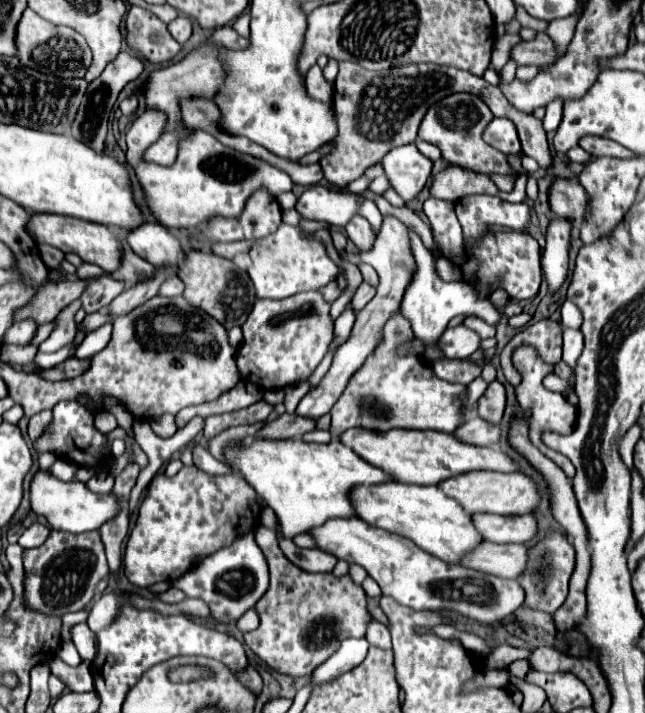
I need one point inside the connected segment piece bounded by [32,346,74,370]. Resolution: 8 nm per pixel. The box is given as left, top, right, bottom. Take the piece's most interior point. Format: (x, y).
(41, 360)

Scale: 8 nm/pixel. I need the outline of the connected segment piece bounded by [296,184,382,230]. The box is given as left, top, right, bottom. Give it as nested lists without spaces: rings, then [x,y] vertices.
[[[314,184],[302,192],[298,198],[296,210],[310,220],[328,220],[334,226],[344,226],[356,214],[364,216],[376,230],[380,228],[382,214],[378,212],[376,204],[370,198],[360,202],[358,196],[350,192],[342,192],[336,186],[322,186]]]

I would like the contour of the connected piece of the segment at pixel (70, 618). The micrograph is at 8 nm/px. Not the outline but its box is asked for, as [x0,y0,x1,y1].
[61,611,89,641]

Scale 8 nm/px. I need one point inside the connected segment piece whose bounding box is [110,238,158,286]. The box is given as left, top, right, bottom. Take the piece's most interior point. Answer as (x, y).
(134, 269)

